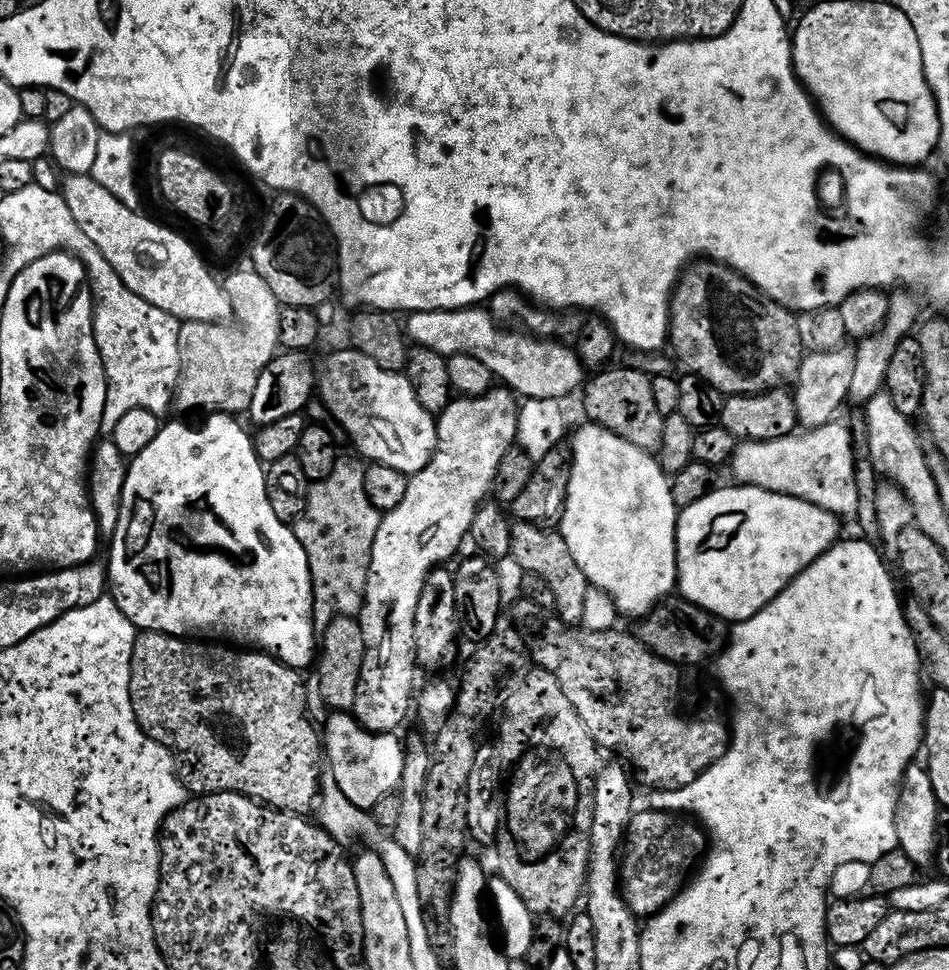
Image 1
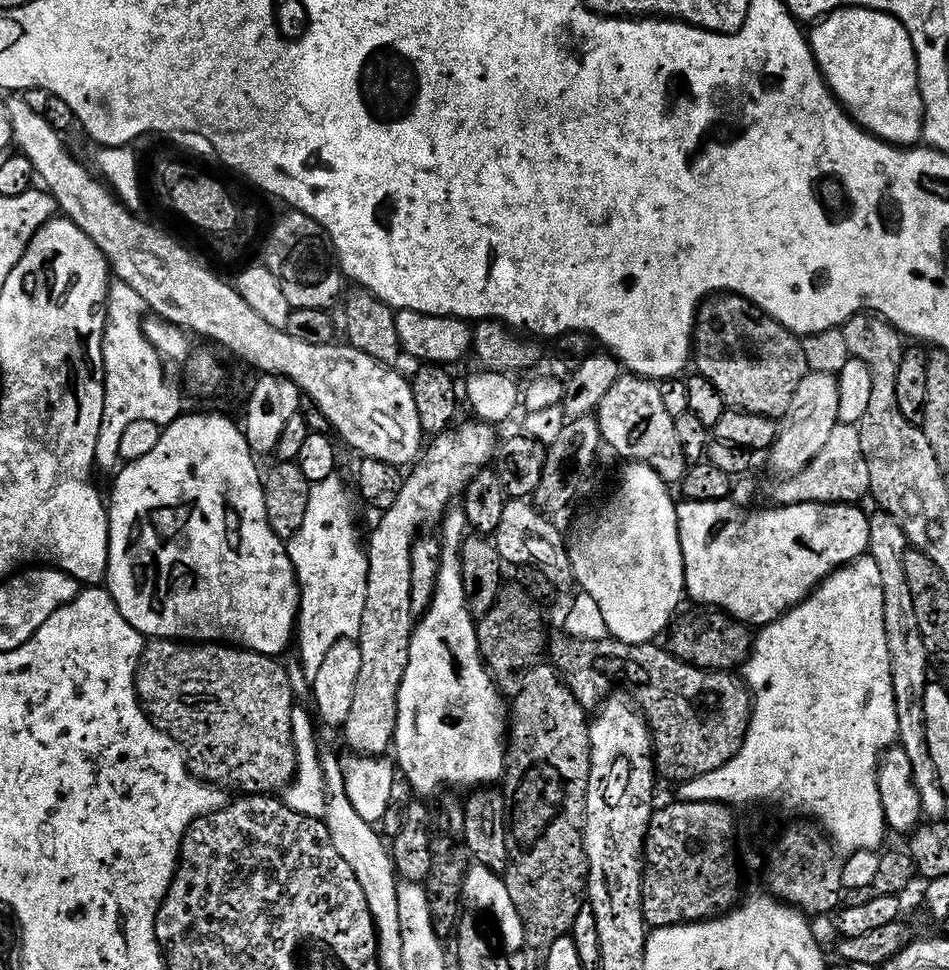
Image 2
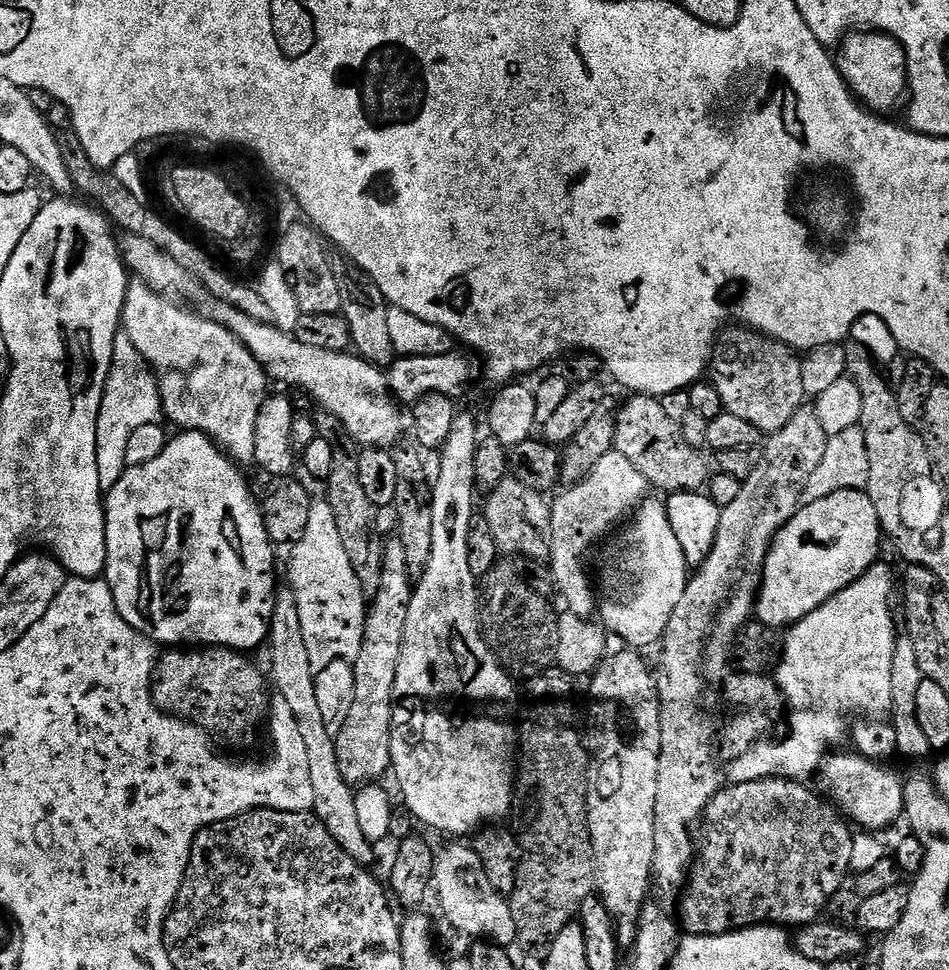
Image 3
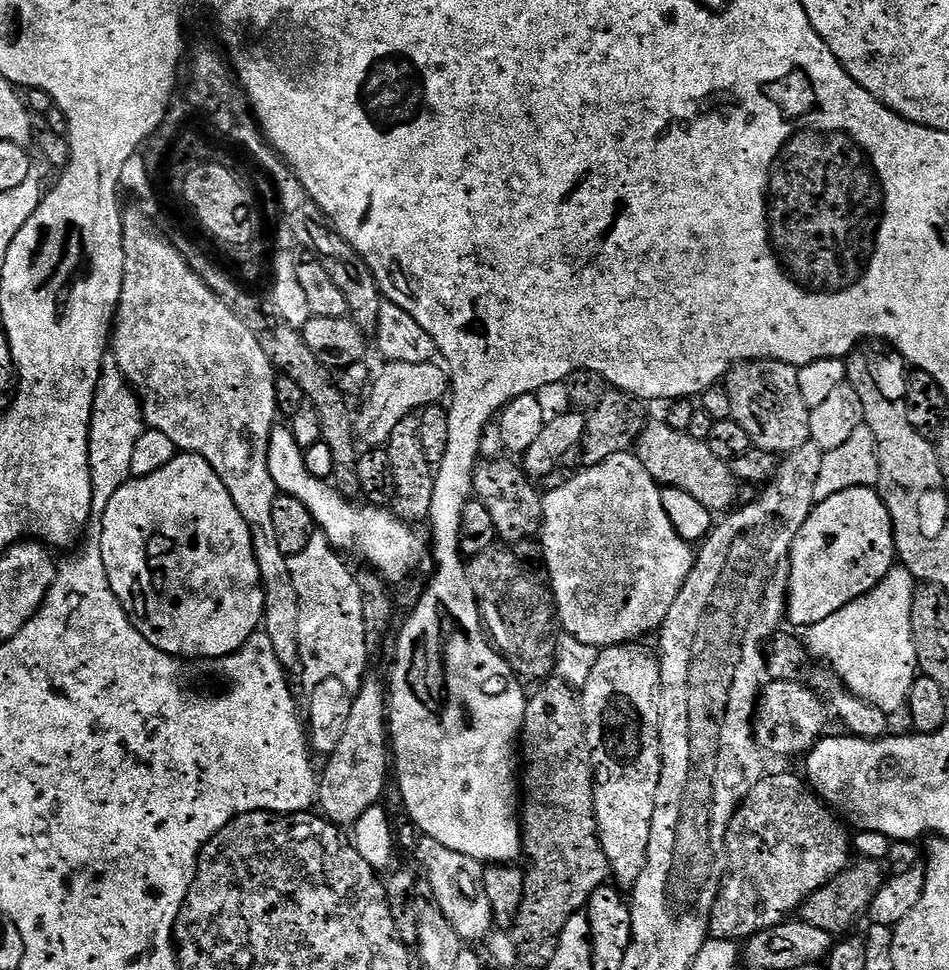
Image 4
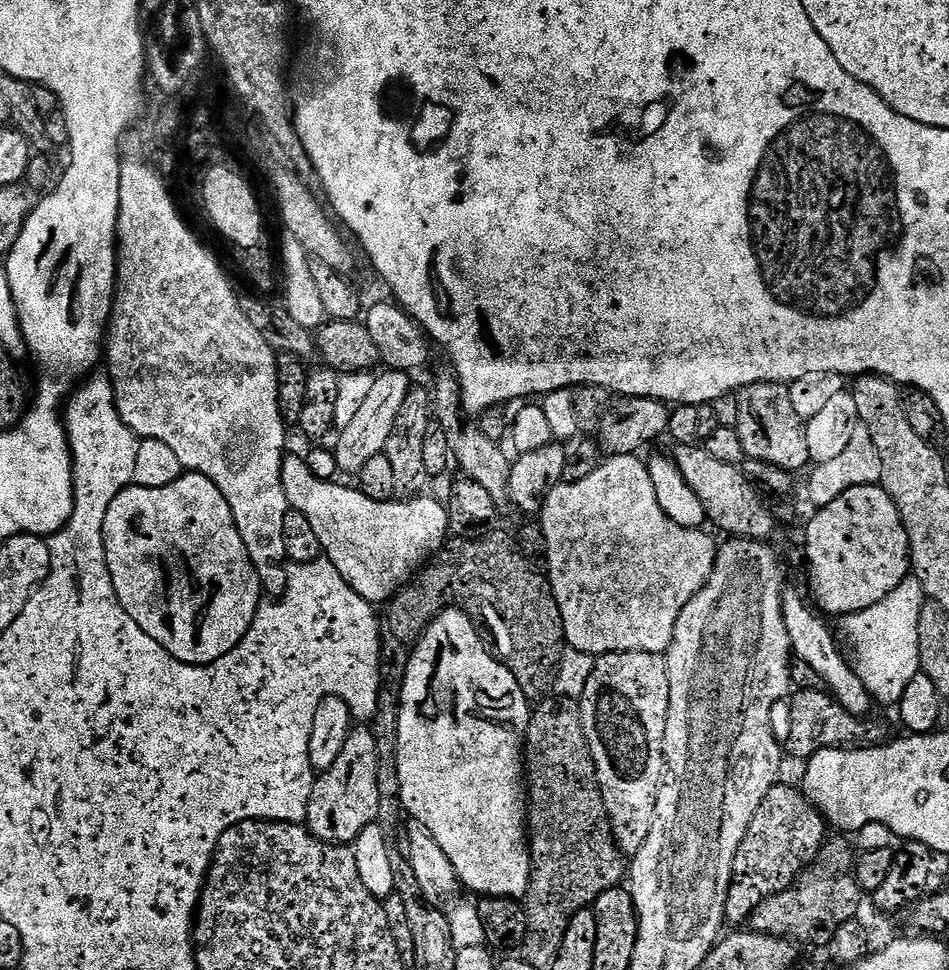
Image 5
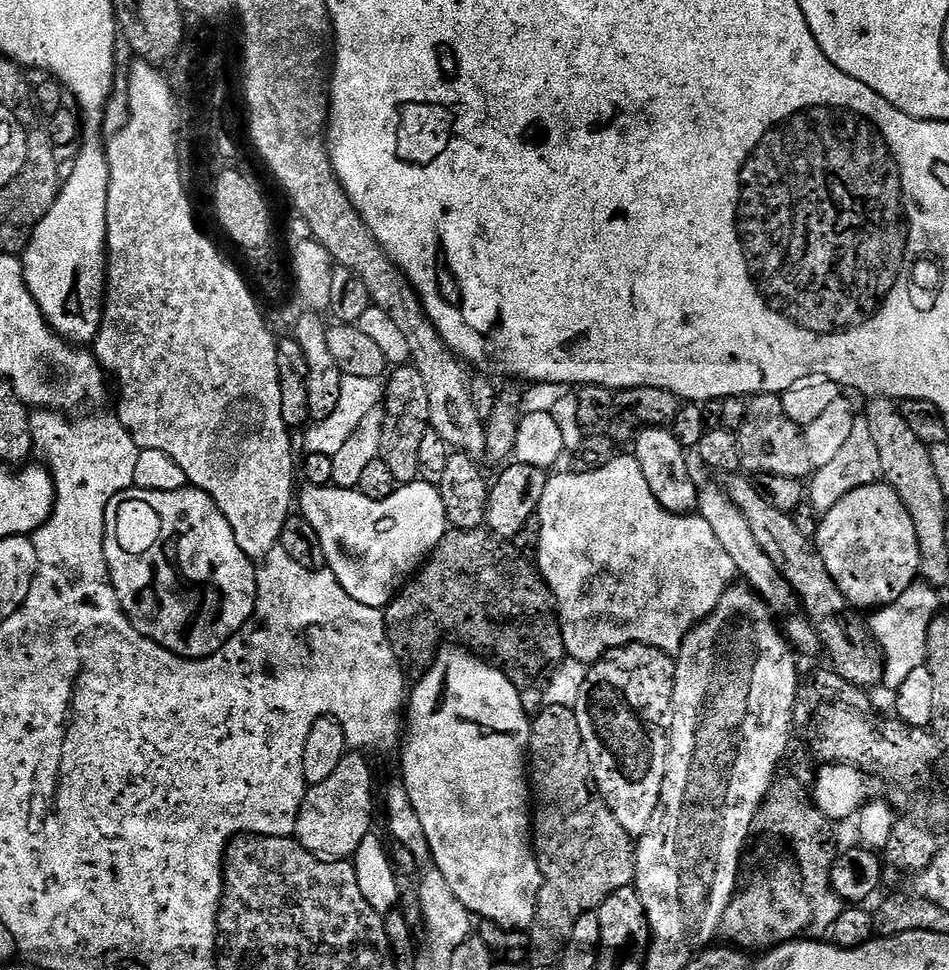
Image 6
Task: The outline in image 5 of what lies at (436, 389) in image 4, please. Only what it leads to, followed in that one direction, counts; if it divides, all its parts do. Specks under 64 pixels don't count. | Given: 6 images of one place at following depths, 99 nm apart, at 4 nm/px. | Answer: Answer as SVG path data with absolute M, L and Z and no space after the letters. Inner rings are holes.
M384 370L381 373L376 376L370 395L362 402L358 414L354 414L350 426L339 429L340 445L335 445L334 451L341 473L358 474L362 466L370 462L370 458L383 453L386 442L390 438L390 430L394 430L394 418L398 418L398 410L402 407L402 402L406 402L406 394L410 391L409 373L391 370Z

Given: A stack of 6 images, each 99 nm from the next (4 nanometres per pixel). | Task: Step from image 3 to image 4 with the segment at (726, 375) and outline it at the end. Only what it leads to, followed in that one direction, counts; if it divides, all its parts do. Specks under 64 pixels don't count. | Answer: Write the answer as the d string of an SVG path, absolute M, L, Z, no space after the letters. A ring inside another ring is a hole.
M749 360L728 371L722 381L730 394L732 419L750 434L752 446L764 452L787 454L810 440L810 409L798 390L800 369L781 360Z

